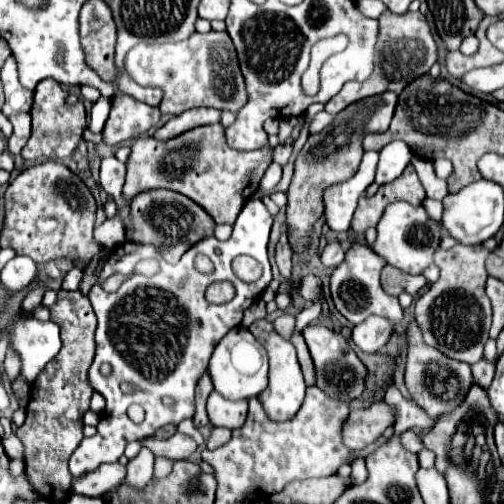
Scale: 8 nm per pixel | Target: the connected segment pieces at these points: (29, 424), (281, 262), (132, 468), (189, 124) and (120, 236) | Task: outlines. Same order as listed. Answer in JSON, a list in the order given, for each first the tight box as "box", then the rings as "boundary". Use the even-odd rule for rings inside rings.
[{"box":[16,292,97,499],"boundary":[[[58,292],[58,302],[50,310],[52,320],[60,326],[62,348],[58,356],[38,374],[30,388],[30,402],[26,406],[26,422],[16,428],[16,436],[24,444],[26,476],[34,488],[48,499],[66,499],[71,494],[72,475],[68,462],[74,448],[82,442],[82,416],[90,408],[92,388],[88,370],[94,360],[97,318],[90,308],[90,300],[82,292]]]},{"box":[276,234,292,280],"boundary":[[[282,234],[276,244],[276,264],[278,264],[278,270],[284,276],[284,280],[288,280],[290,270],[292,270],[292,248],[288,244],[286,234]]]},{"box":[128,447,154,486],"boundary":[[[142,447],[140,454],[128,462],[128,484],[132,486],[146,486],[153,477],[154,454],[146,447]]]},{"box":[154,108,220,140],"boundary":[[[192,108],[192,110],[186,110],[178,116],[174,116],[172,120],[168,120],[162,128],[158,128],[154,132],[156,138],[160,140],[168,140],[168,138],[174,138],[190,128],[196,128],[196,126],[204,126],[204,124],[216,124],[220,122],[220,110],[214,110],[214,108]]]},{"box":[94,214,126,250],"boundary":[[[116,214],[114,218],[108,218],[108,220],[104,220],[100,226],[96,226],[94,238],[96,238],[100,244],[106,244],[108,250],[118,248],[118,246],[124,242],[124,238],[126,238],[126,236],[124,236],[122,216]]]}]

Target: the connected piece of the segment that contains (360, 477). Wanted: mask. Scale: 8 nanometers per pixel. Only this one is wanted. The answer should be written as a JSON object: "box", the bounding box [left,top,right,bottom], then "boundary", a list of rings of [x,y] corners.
{"box":[352,458,368,484],"boundary":[[[356,458],[354,462],[356,464],[352,466],[352,484],[362,484],[366,480],[366,476],[368,476],[366,466],[364,466],[364,458]]]}

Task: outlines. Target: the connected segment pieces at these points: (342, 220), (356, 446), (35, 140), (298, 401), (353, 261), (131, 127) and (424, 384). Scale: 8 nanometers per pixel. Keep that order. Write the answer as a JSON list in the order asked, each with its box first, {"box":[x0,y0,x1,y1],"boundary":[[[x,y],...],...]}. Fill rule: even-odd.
[{"box":[324,152,378,232],"boundary":[[[364,152],[358,172],[350,180],[334,184],[326,190],[324,216],[326,224],[334,232],[346,232],[350,228],[350,220],[356,210],[358,198],[364,196],[366,188],[374,182],[376,164],[378,164],[378,152]]]},{"box":[344,400,396,450],"boundary":[[[386,400],[374,402],[368,408],[358,408],[350,414],[344,432],[344,444],[352,450],[362,450],[376,442],[380,434],[396,422],[396,410]]]},{"box":[22,80,86,162],"boundary":[[[42,80],[34,90],[34,104],[32,104],[32,136],[28,144],[22,148],[22,158],[30,162],[42,162],[56,158],[68,158],[78,148],[82,132],[86,128],[86,112],[84,104],[78,100],[74,104],[66,102],[68,92],[56,80]]]},{"box":[250,320,306,420],"boundary":[[[258,320],[250,326],[250,332],[256,336],[256,340],[260,340],[264,344],[264,348],[268,350],[268,358],[270,358],[270,382],[268,382],[268,388],[262,392],[262,398],[260,398],[262,406],[266,408],[266,414],[272,420],[288,420],[302,406],[304,392],[306,392],[302,370],[296,360],[296,350],[290,340],[284,340],[280,334],[276,334],[272,322]]]},{"box":[330,244,404,324],"boundary":[[[352,244],[350,250],[346,252],[346,258],[340,266],[334,268],[332,276],[330,276],[330,292],[332,292],[332,300],[336,310],[350,320],[352,324],[360,324],[364,322],[370,314],[388,318],[392,322],[400,322],[404,316],[404,310],[398,302],[398,298],[386,294],[380,286],[380,272],[386,266],[386,260],[382,260],[382,256],[378,256],[376,252],[372,252],[370,246],[362,246],[362,244]]]},{"box":[104,94,161,146],"boundary":[[[117,94],[112,98],[112,106],[104,126],[104,142],[118,146],[126,140],[138,138],[158,124],[161,112],[154,106],[138,102],[127,94]]]},{"box":[406,322,472,418],"boundary":[[[416,322],[408,326],[408,354],[406,354],[406,386],[416,400],[416,404],[426,410],[430,418],[438,418],[442,412],[450,412],[450,408],[458,406],[458,402],[464,400],[466,392],[472,384],[472,372],[468,364],[450,360],[448,356],[442,356],[434,348],[426,348],[422,344],[422,334],[418,332]]]}]

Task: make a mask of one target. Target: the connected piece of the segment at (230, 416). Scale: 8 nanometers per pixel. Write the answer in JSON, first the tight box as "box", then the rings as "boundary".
{"box":[208,390,248,428],"boundary":[[[216,390],[208,396],[208,416],[214,426],[224,428],[238,428],[244,424],[248,414],[248,402],[246,400],[228,400],[220,396]]]}

